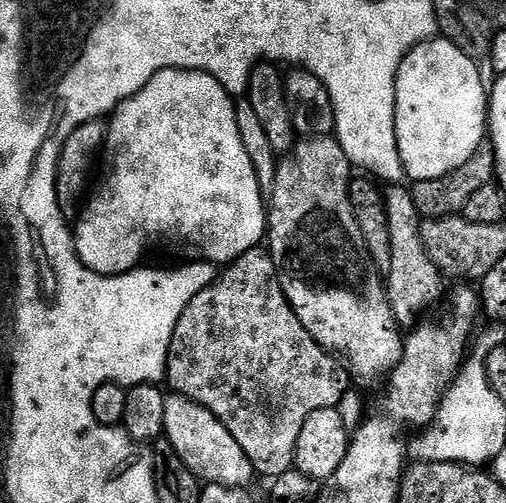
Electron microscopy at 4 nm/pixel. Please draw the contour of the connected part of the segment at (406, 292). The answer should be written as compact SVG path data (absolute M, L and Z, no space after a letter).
M402 184L391 185L385 191L384 201L390 229L390 265L388 267L390 275L387 273L384 278L386 297L390 300L390 307L399 327L407 328L406 326L410 325L413 327L419 321L417 318L425 312L426 305L441 296L444 276L426 251L426 244L420 233L420 215L412 200L410 190Z

